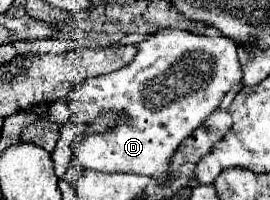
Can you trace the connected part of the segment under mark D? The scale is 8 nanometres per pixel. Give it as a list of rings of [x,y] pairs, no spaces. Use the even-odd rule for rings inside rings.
[[[166,29],[166,33],[156,33],[150,39],[140,43],[140,51],[130,65],[118,69],[114,73],[106,73],[102,77],[92,77],[82,85],[74,87],[66,97],[52,103],[48,117],[64,125],[66,121],[78,121],[88,125],[106,109],[118,109],[122,113],[122,123],[110,133],[94,133],[84,139],[80,147],[78,159],[96,171],[106,173],[138,173],[156,179],[164,179],[168,175],[168,165],[178,149],[178,145],[192,135],[192,131],[208,117],[212,111],[218,109],[222,97],[228,89],[242,79],[242,67],[238,63],[238,49],[236,43],[224,35],[194,35],[178,29]]]

